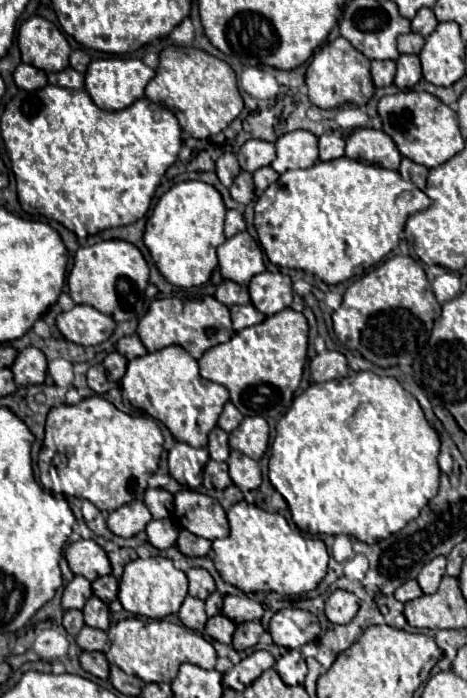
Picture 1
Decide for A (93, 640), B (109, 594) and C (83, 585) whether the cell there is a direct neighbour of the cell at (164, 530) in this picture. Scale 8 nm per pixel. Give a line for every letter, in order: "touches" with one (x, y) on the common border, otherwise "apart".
A: apart
B: apart
C: apart

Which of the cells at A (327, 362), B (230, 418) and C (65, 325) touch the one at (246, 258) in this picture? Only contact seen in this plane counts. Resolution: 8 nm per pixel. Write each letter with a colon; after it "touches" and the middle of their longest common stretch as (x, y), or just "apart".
A: apart
B: apart
C: apart

